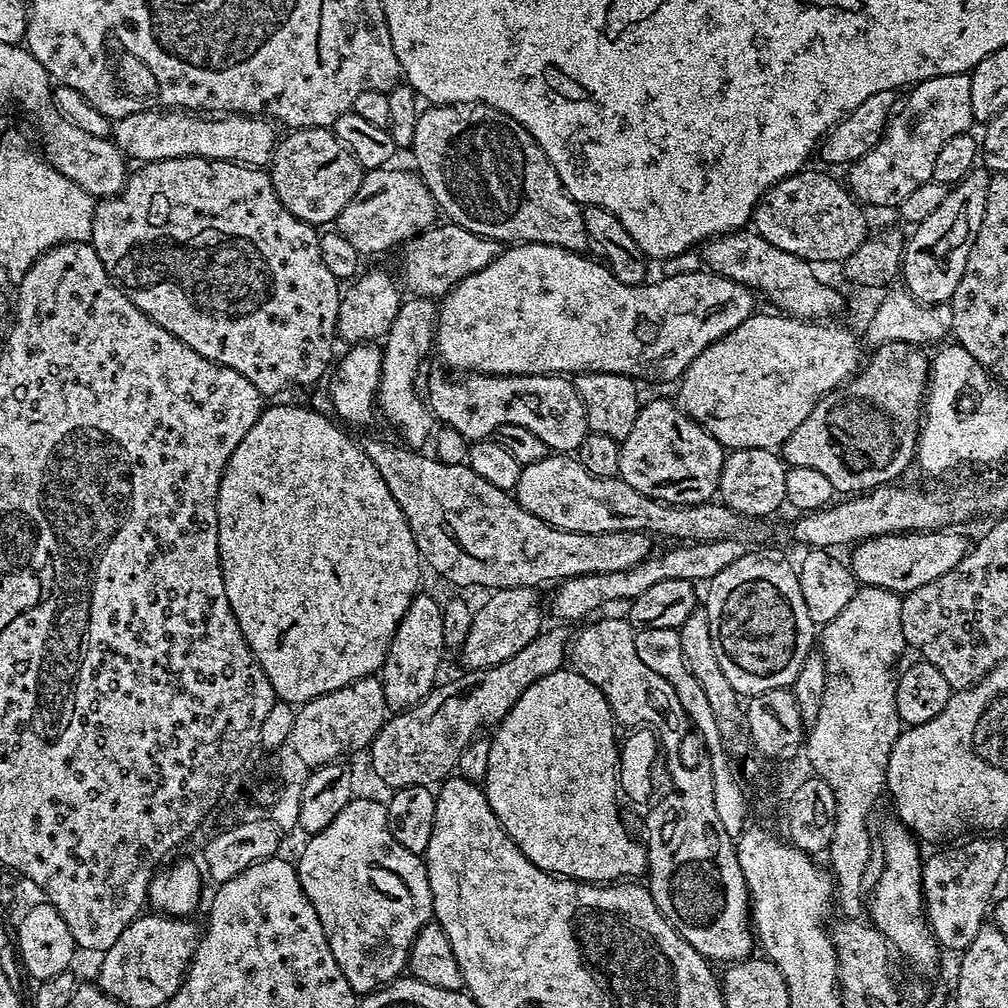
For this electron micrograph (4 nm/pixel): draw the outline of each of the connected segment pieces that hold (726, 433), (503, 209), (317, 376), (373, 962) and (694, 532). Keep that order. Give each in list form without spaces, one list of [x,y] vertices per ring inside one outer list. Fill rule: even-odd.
[[[753,314],[746,318],[742,326],[730,330],[730,334],[706,346],[706,350],[702,350],[702,354],[698,354],[694,362],[690,362],[678,381],[680,407],[726,450],[779,449],[790,438],[790,434],[794,434],[794,430],[798,430],[798,426],[802,426],[802,422],[810,418],[817,404],[828,393],[836,391],[862,368],[860,344],[850,329],[839,328],[836,322],[813,322],[787,314],[760,315]]]
[[[438,104],[425,107],[418,118],[418,126],[414,126],[414,142],[410,149],[410,155],[416,159],[415,171],[430,190],[430,194],[436,199],[437,209],[443,215],[445,212],[448,215],[445,217],[451,223],[462,226],[479,236],[498,240],[504,246],[514,244],[549,244],[550,246],[558,246],[559,248],[565,248],[571,252],[578,253],[583,253],[585,251],[584,247],[589,247],[590,241],[586,234],[581,205],[573,200],[571,194],[564,191],[554,166],[548,161],[546,154],[538,146],[538,142],[534,142],[532,135],[521,124],[514,122],[514,118],[510,118],[505,112],[499,112],[497,108],[492,108],[489,104]]]
[[[197,156],[155,160],[149,164],[141,163],[137,168],[140,169],[137,172],[135,169],[129,175],[117,196],[101,199],[97,203],[90,241],[98,258],[102,258],[104,269],[127,292],[134,306],[138,306],[142,314],[158,322],[162,330],[170,330],[174,338],[186,342],[190,350],[198,350],[202,358],[210,358],[210,362],[221,364],[230,370],[238,370],[238,374],[242,374],[242,378],[249,382],[254,382],[254,386],[258,386],[258,390],[266,398],[276,398],[272,396],[286,391],[287,388],[296,388],[299,384],[316,384],[320,379],[324,380],[334,360],[332,347],[338,344],[336,323],[342,284],[334,278],[334,274],[330,274],[326,262],[322,262],[321,233],[313,225],[294,218],[294,214],[286,210],[274,190],[271,175],[260,166],[235,164],[232,160],[207,160]]]
[[[353,798],[344,807],[342,814],[338,814],[338,818],[334,818],[334,822],[326,826],[326,830],[308,836],[305,841],[304,849],[300,852],[300,860],[295,861],[296,873],[302,882],[302,890],[306,890],[306,898],[310,898],[310,906],[314,906],[314,914],[318,914],[318,922],[322,922],[322,934],[326,934],[330,954],[334,954],[334,962],[338,962],[342,974],[346,974],[346,982],[350,982],[350,986],[357,994],[367,994],[383,988],[391,980],[401,979],[408,967],[408,952],[412,949],[414,938],[433,919],[430,878],[428,868],[424,865],[423,855],[406,850],[406,846],[398,846],[398,842],[394,842],[394,834],[390,834],[388,825],[388,810],[381,801],[379,804],[376,800],[360,800],[360,798]]]
[[[550,454],[542,462],[534,462],[521,467],[520,477],[514,489],[516,501],[530,514],[542,518],[550,526],[581,532],[598,534],[599,532],[647,532],[653,537],[669,536],[672,542],[703,542],[705,540],[726,540],[737,535],[742,517],[722,502],[706,504],[664,504],[660,500],[651,500],[646,494],[638,494],[634,486],[615,476],[598,478],[580,464],[579,459],[568,454]]]

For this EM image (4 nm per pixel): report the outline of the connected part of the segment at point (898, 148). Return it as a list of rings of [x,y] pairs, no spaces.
[[[970,75],[935,76],[911,85],[907,92],[908,97],[905,98],[904,105],[901,108],[899,105],[895,109],[878,146],[874,146],[874,150],[870,150],[870,154],[866,154],[847,169],[846,187],[861,205],[873,204],[876,208],[895,209],[903,200],[910,198],[910,194],[914,194],[914,190],[918,190],[918,186],[932,180],[934,161],[938,159],[942,146],[946,146],[946,142],[950,142],[950,138],[958,138],[958,134],[969,131],[973,127],[974,106],[970,106]]]

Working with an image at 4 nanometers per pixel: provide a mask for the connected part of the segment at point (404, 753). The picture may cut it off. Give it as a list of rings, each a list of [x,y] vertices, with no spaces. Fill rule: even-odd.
[[[549,627],[541,631],[540,635],[534,638],[534,642],[522,646],[522,650],[514,654],[514,658],[506,658],[506,662],[498,662],[498,666],[465,671],[463,673],[465,676],[460,676],[457,680],[448,680],[445,684],[443,681],[433,688],[432,693],[421,704],[397,711],[395,715],[385,720],[370,745],[373,774],[382,783],[389,784],[389,789],[392,790],[423,784],[436,786],[447,780],[453,775],[462,750],[470,746],[474,737],[499,724],[504,715],[514,706],[514,702],[518,702],[520,695],[530,686],[534,686],[538,678],[546,678],[546,674],[554,674],[560,668],[565,667],[566,653],[570,648],[570,632],[564,629],[567,627],[556,627],[560,628],[550,629]]]

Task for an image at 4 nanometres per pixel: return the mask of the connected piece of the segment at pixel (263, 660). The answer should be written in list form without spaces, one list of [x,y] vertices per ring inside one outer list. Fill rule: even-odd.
[[[300,404],[265,407],[258,422],[250,426],[250,434],[246,434],[246,438],[238,442],[238,450],[230,454],[230,462],[224,467],[216,499],[218,554],[224,571],[226,598],[230,598],[230,610],[234,610],[234,618],[238,618],[238,626],[254,658],[262,666],[266,678],[270,678],[270,686],[274,686],[277,701],[293,706],[310,702],[322,694],[330,694],[342,686],[350,686],[354,681],[367,676],[376,676],[384,666],[394,634],[410,602],[421,591],[422,561],[414,542],[414,534],[406,522],[406,514],[402,514],[398,502],[394,502],[394,494],[390,494],[386,482],[382,482],[382,474],[378,474],[374,462],[366,455],[363,447],[357,441],[355,444],[339,428],[341,425],[335,419],[332,420],[327,420],[322,413],[315,412],[312,408],[303,408]]]

